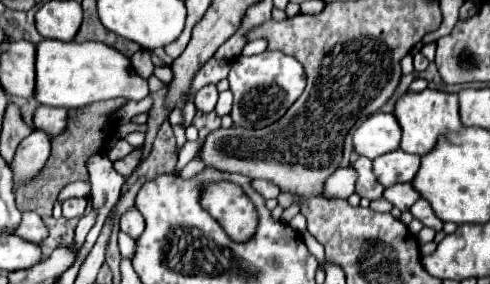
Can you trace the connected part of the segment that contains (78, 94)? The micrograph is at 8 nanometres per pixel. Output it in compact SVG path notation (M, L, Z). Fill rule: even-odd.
M42 40L36 44L36 88L34 98L44 106L76 108L108 98L142 100L148 96L148 82L140 78L118 50L102 42L60 42Z

